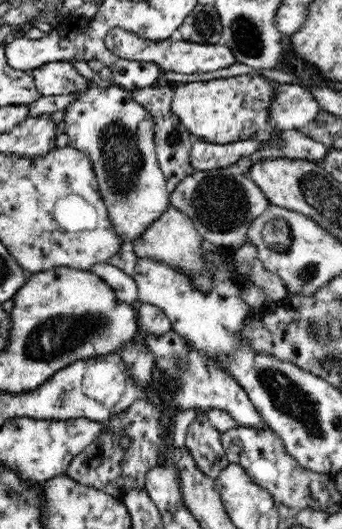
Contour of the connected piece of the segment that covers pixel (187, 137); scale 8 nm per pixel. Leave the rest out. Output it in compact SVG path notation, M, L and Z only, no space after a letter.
M169 85L158 87L146 87L132 92L132 96L145 109L149 110L155 120L154 141L156 146L156 154L160 168L165 176L166 188L169 193L173 193L177 184L188 175L191 175L196 169L191 165L190 157L193 152L196 138L185 126L180 122L180 117L177 117L172 110L172 97L174 95L174 87Z

